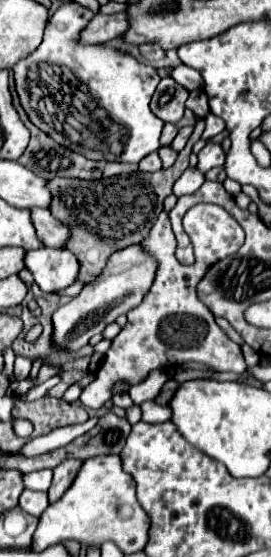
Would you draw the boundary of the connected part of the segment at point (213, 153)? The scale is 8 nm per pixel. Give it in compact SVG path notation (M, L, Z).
M207 143L207 145L199 151L199 165L197 165L197 169L199 169L201 173L207 173L209 169L223 165L223 161L225 161L225 153L223 153L221 145L217 145L217 143Z

